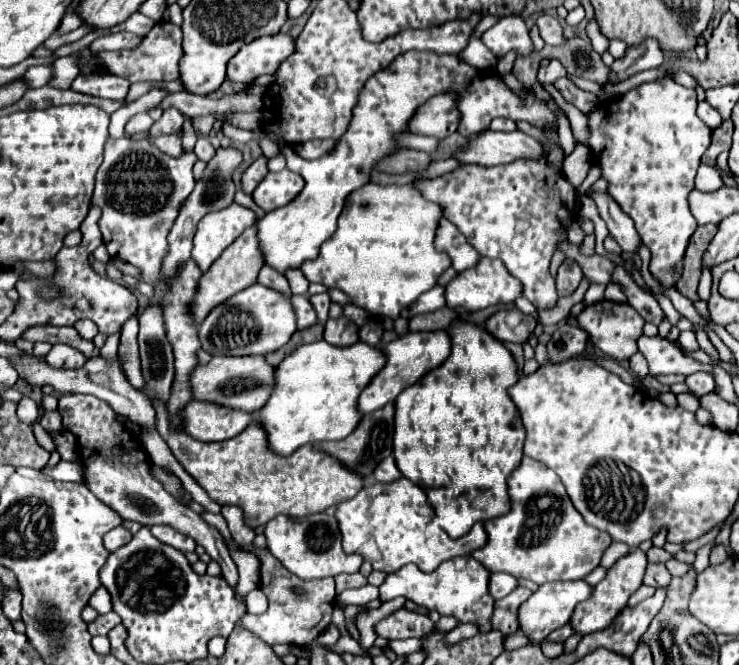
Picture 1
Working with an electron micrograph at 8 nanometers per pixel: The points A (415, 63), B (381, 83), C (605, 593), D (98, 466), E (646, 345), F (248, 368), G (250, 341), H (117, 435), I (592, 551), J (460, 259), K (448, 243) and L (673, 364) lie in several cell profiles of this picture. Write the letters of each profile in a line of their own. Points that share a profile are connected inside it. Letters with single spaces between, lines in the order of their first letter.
A B
C
D H
E L
F
G
I
J K

